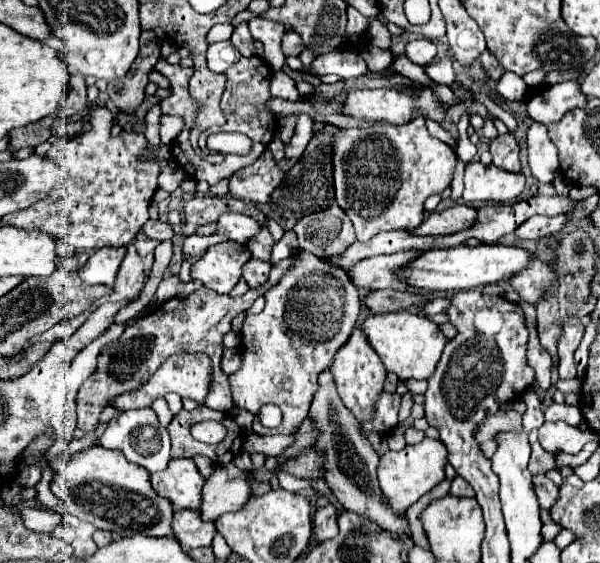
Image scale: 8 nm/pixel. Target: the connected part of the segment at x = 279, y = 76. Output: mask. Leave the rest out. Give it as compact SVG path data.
M273 71L273 75L271 75L271 95L273 97L283 97L287 101L301 99L301 95L295 87L295 79L285 75L283 71Z

